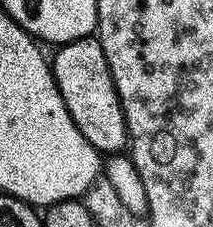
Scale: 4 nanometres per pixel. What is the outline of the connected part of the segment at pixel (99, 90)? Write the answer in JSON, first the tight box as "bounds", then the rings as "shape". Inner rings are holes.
{"bounds":[52,37,127,156],"shape":[[[97,37],[77,38],[61,43],[52,57],[54,83],[68,108],[68,116],[80,128],[80,136],[87,147],[99,150],[103,156],[121,155],[127,149],[126,121],[104,48]]]}

